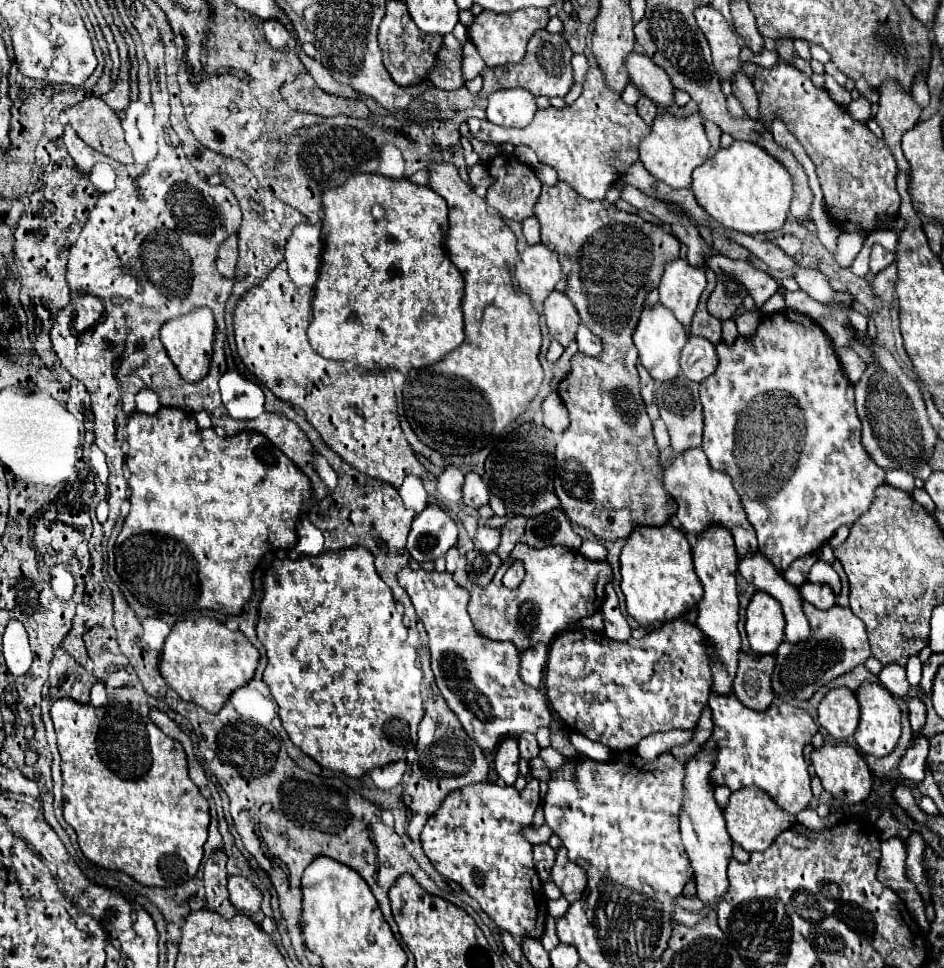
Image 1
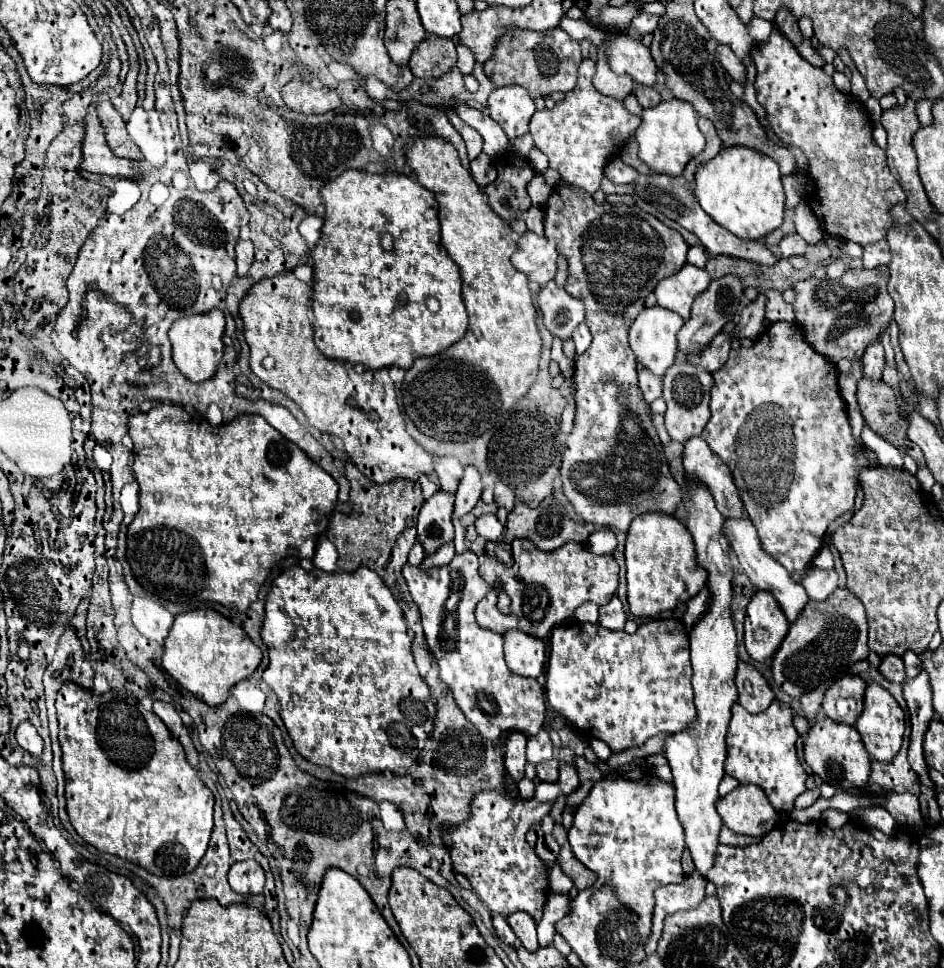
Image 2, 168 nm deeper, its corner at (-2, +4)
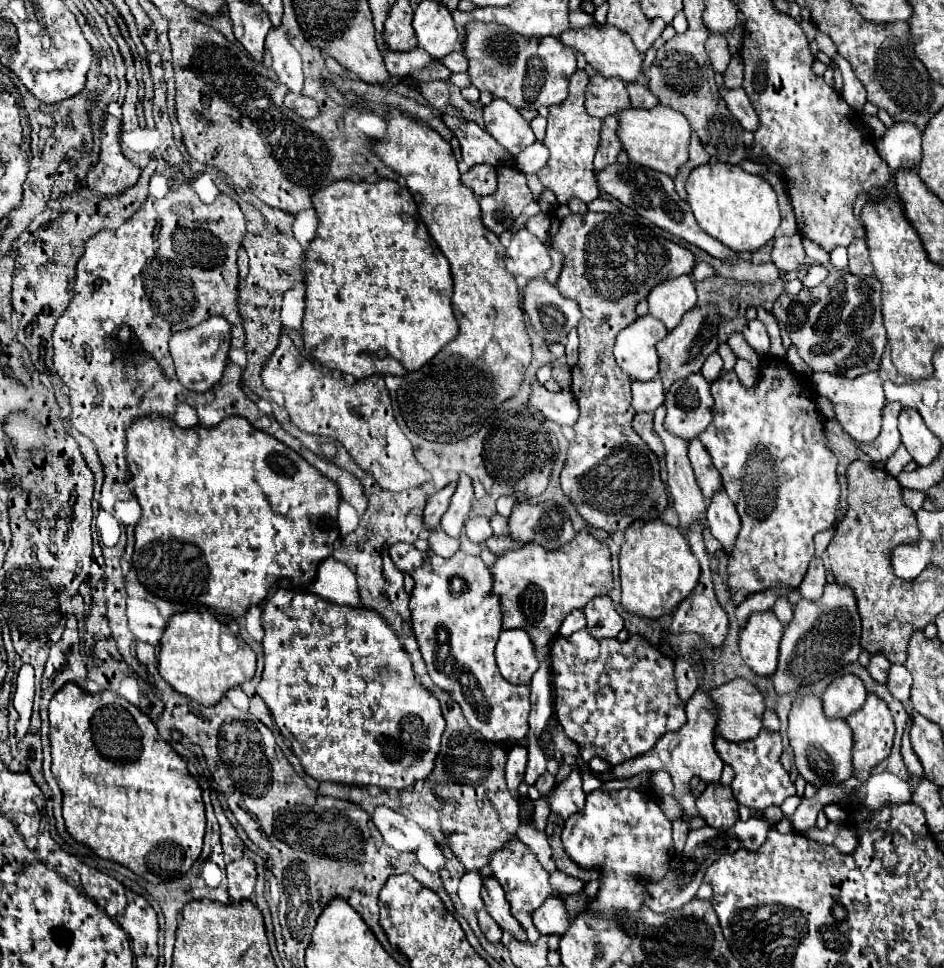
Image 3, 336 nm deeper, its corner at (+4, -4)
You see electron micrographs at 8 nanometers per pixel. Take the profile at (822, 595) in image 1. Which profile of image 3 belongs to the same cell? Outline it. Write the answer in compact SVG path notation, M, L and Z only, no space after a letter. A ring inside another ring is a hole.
M813 557L811 563L809 563L809 569L805 573L805 579L801 581L801 587L799 587L799 593L803 599L807 601L817 601L821 599L823 595L823 589L825 589L825 567L823 567L823 561L819 557Z

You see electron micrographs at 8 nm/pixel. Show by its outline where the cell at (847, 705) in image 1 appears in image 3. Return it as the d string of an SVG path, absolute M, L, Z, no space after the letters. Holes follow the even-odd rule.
M855 675L835 677L823 693L823 711L827 719L847 719L863 707L867 689Z

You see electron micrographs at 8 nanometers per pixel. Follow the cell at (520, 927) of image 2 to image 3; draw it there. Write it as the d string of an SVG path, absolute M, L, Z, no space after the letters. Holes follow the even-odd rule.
M487 877L483 881L483 891L481 891L481 897L485 901L485 909L487 913L497 921L497 925L503 929L503 931L509 931L513 935L513 939L525 943L525 929L521 927L521 923L517 923L517 919L513 919L511 911L509 911L509 903L505 899L505 893L501 891L501 885L493 879L493 877Z

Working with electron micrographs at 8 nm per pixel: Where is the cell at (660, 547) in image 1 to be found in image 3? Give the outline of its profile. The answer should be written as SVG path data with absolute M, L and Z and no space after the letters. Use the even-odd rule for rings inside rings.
M659 519L635 521L625 531L625 543L621 545L621 605L625 611L659 619L661 615L673 613L677 603L685 599L701 575L699 561L689 549L683 533Z

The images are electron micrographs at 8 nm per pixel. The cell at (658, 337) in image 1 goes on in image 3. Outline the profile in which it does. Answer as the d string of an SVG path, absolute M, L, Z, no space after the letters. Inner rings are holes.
M645 315L625 327L615 341L615 359L619 367L637 381L651 381L659 373L657 343L665 339L667 327L659 319Z

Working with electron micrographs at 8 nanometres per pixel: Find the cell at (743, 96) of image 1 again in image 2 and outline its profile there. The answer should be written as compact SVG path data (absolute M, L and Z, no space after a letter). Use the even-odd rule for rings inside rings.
M717 45L717 59L721 61L721 65L731 75L733 81L739 81L741 85L745 83L745 65L741 63L741 59L735 57L735 53L731 51L731 47Z

